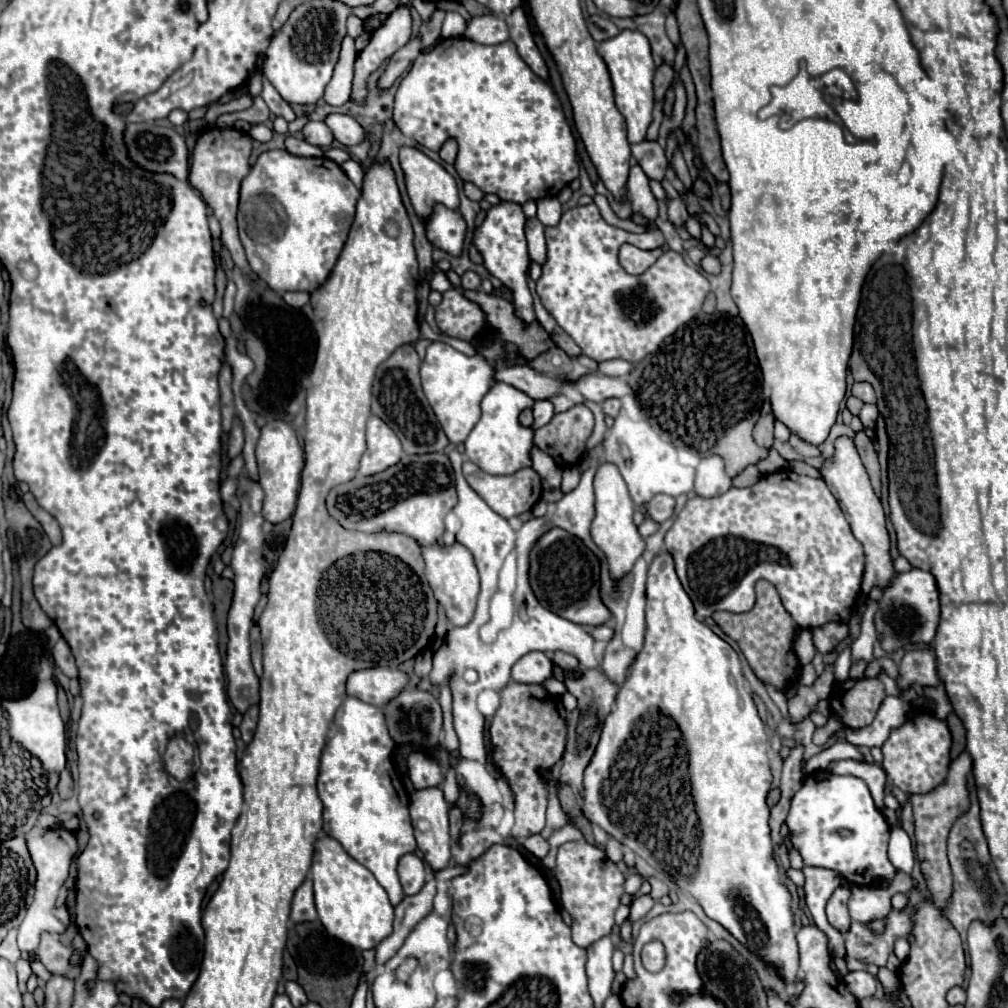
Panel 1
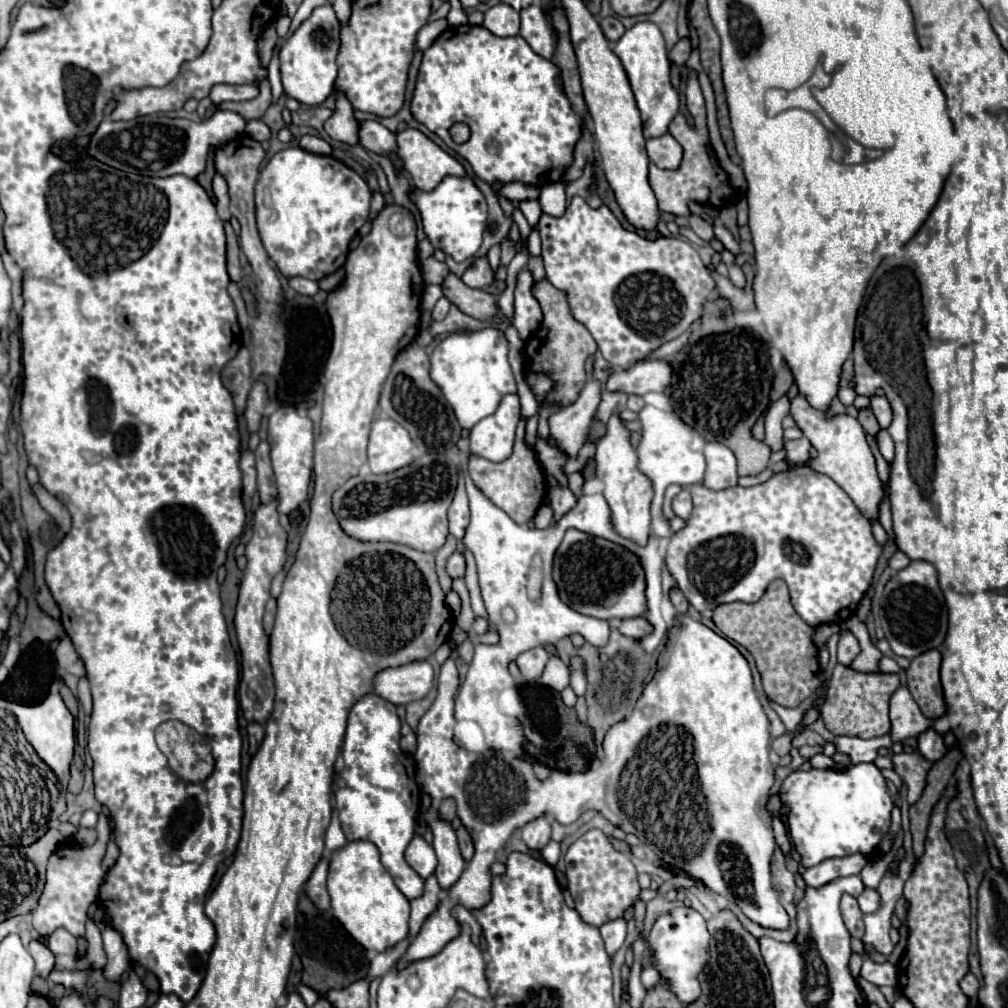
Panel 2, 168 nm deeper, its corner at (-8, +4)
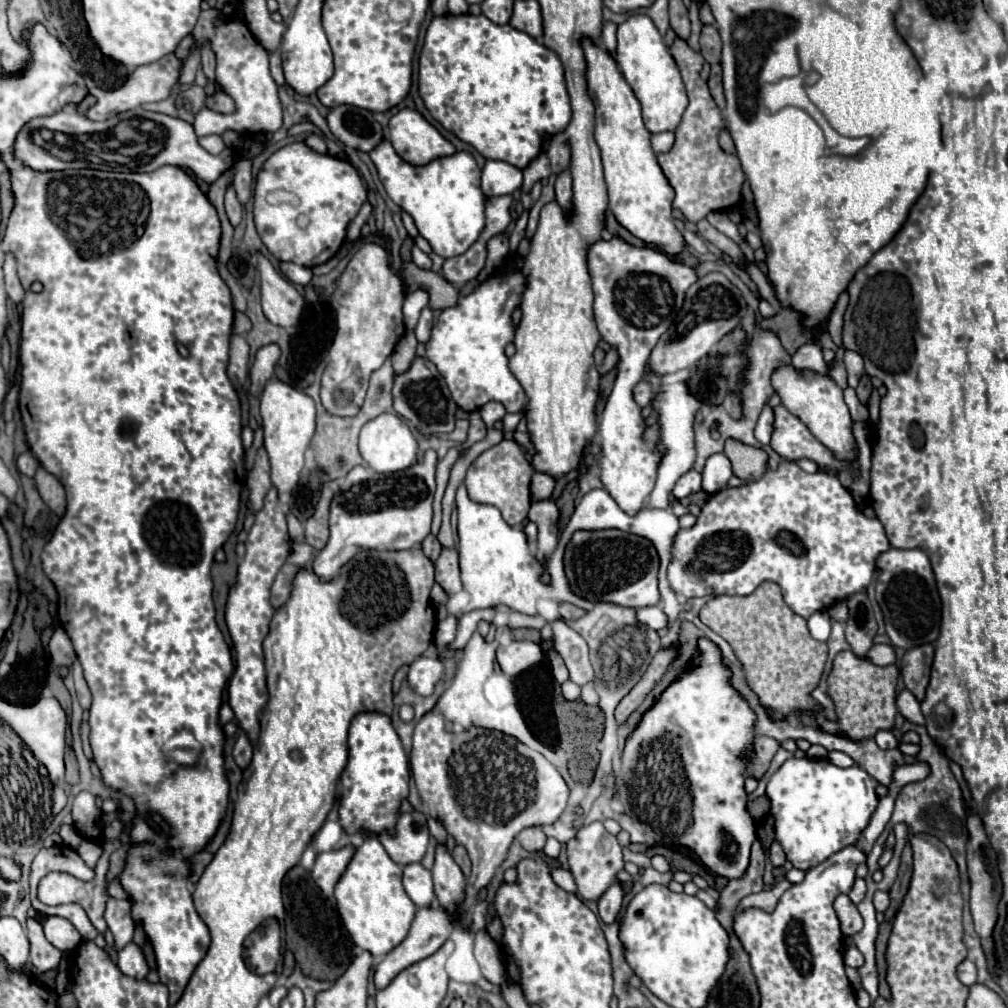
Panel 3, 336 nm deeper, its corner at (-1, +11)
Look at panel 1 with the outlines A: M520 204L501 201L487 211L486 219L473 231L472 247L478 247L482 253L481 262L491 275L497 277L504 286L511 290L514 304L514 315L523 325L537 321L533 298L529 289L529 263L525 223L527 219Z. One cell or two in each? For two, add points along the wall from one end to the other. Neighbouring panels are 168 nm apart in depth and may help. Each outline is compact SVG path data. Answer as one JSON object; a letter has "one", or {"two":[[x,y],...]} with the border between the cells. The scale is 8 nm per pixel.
{"A":"one"}

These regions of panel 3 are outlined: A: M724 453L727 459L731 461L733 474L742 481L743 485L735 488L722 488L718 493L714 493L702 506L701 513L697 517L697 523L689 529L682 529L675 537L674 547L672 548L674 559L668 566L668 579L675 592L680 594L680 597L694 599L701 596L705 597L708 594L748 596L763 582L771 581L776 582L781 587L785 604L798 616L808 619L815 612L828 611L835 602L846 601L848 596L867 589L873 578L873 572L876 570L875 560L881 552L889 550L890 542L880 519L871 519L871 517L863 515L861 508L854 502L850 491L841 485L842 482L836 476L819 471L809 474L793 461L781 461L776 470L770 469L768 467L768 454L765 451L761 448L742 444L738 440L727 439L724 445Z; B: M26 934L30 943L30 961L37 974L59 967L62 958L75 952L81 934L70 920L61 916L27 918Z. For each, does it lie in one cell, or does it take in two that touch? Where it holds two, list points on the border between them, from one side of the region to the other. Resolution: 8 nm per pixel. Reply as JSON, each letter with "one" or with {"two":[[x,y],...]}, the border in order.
{"A":{"two":[[769,468],[757,480],[748,481],[743,484]]},"B":{"two":[[42,920],[41,924],[44,935],[65,955]]}}

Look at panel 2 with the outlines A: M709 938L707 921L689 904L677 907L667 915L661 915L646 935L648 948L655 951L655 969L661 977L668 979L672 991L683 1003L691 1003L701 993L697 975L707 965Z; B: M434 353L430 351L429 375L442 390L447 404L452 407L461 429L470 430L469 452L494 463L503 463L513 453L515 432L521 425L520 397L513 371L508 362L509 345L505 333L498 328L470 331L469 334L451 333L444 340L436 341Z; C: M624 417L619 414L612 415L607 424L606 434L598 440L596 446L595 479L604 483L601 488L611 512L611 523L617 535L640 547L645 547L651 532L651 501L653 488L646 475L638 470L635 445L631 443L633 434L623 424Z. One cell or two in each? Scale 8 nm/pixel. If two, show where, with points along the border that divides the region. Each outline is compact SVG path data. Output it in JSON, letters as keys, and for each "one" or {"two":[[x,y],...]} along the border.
{"A":"one","B":{"two":[[516,393],[508,392],[499,401],[497,407],[490,414],[482,418],[471,430]]},"C":"one"}

